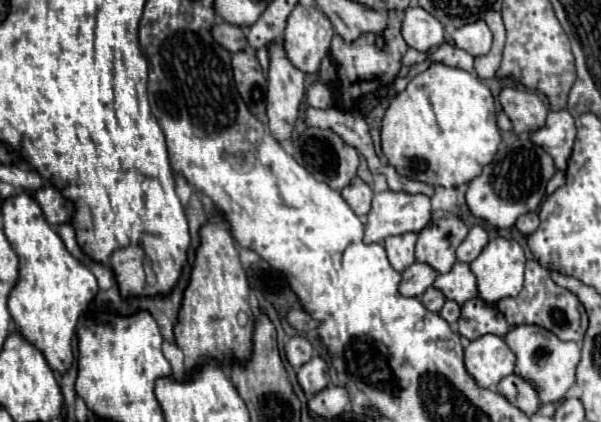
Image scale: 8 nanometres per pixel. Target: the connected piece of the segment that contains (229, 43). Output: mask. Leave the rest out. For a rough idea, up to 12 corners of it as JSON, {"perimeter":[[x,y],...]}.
{"perimeter":[[217,23],[211,35],[229,53],[247,47],[237,25]]}

